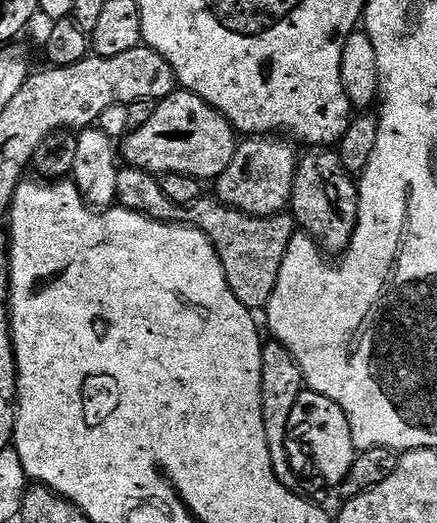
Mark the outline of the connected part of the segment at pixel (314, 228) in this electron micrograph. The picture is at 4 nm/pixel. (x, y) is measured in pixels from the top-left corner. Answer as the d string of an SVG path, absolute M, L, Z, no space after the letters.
M316 146L299 157L292 187L290 215L325 253L342 254L350 246L360 213L360 194L353 173L342 166L339 151Z

